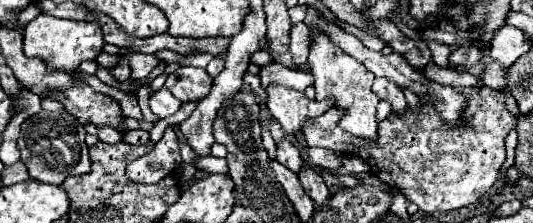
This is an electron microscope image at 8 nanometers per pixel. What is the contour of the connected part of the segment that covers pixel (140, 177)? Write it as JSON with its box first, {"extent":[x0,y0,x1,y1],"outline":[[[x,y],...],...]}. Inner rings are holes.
{"extent":[126,125,180,183],"outline":[[[168,125],[164,137],[156,143],[154,151],[130,161],[126,177],[134,183],[158,183],[162,177],[172,173],[180,163],[180,143],[176,135],[178,125]]]}

